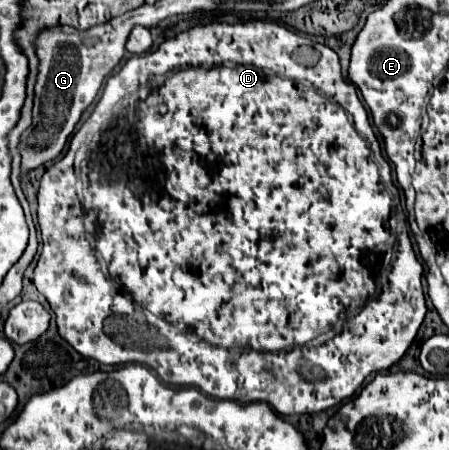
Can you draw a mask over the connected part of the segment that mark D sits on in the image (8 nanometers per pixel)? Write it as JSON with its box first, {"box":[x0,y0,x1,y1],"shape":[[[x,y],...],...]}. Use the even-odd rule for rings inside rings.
{"box":[34,19,428,416],"shape":[[[249,19],[248,22],[238,22],[238,24],[226,24],[226,22],[212,22],[212,24],[204,24],[204,26],[194,26],[186,32],[180,32],[178,36],[164,40],[154,52],[142,54],[142,56],[132,56],[122,68],[120,72],[116,72],[114,76],[108,78],[102,98],[98,100],[94,112],[89,119],[82,125],[78,131],[83,131],[86,135],[86,154],[80,162],[80,174],[76,176],[76,162],[74,162],[74,154],[78,148],[78,142],[72,142],[68,154],[64,158],[54,162],[42,176],[40,180],[40,190],[38,190],[38,226],[42,232],[42,252],[38,258],[38,264],[34,268],[34,286],[36,290],[48,300],[54,316],[56,316],[56,324],[58,324],[58,332],[60,336],[74,348],[78,350],[82,356],[92,358],[100,364],[106,366],[118,366],[118,364],[144,364],[150,366],[152,370],[158,372],[158,376],[166,382],[167,385],[184,386],[184,388],[200,388],[200,392],[208,392],[208,396],[216,396],[222,400],[234,400],[238,404],[252,404],[252,402],[266,402],[268,406],[272,406],[278,414],[284,416],[292,416],[292,414],[312,414],[312,412],[322,412],[326,408],[332,408],[348,398],[354,396],[354,392],[362,386],[362,382],[380,370],[388,370],[392,364],[396,364],[406,350],[410,348],[410,344],[416,338],[416,332],[428,312],[426,308],[426,300],[424,300],[424,290],[422,290],[422,264],[418,262],[416,254],[410,244],[410,238],[406,238],[406,242],[402,244],[402,250],[398,250],[396,260],[394,260],[394,234],[390,230],[390,212],[392,212],[392,198],[386,192],[384,184],[380,182],[380,172],[378,166],[372,162],[370,154],[372,150],[368,148],[368,138],[376,138],[373,128],[369,121],[369,116],[366,114],[366,108],[362,106],[362,102],[358,100],[356,94],[356,86],[352,82],[348,82],[342,76],[342,66],[340,66],[340,58],[338,54],[326,46],[320,44],[316,40],[312,40],[310,36],[302,36],[282,24],[276,22],[264,22],[260,19]],[[94,230],[94,248],[100,252],[102,260],[108,266],[108,276],[102,274],[100,270],[100,262],[94,256],[94,250],[90,246],[90,232]],[[146,332],[156,332],[156,336],[162,340],[162,346],[156,348],[152,346],[144,334]],[[304,396],[320,396],[320,400],[308,400],[308,404],[304,404]]]}

